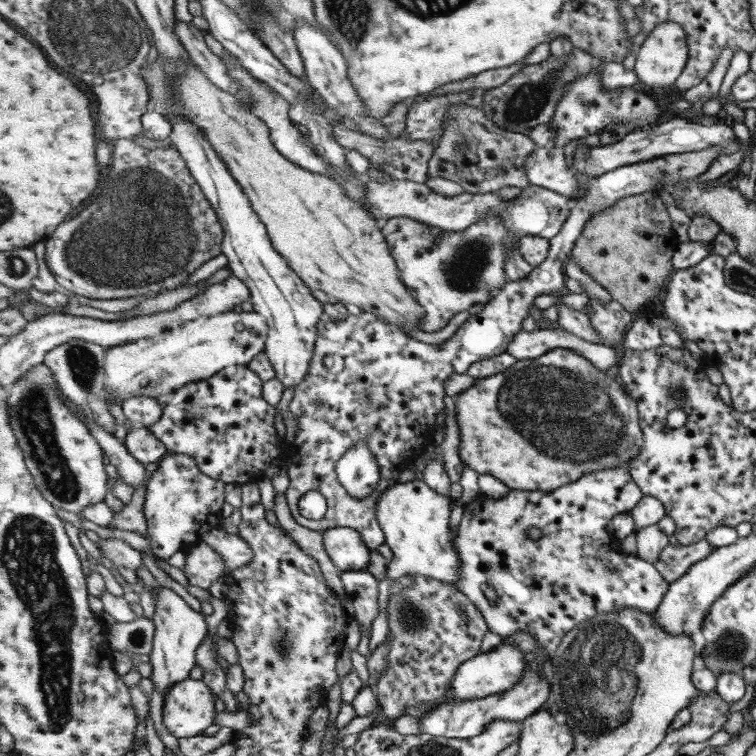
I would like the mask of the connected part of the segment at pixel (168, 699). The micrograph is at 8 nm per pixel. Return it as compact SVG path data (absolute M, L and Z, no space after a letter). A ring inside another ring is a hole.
M187 679L165 694L162 721L179 738L201 736L215 722L215 696L206 682Z

